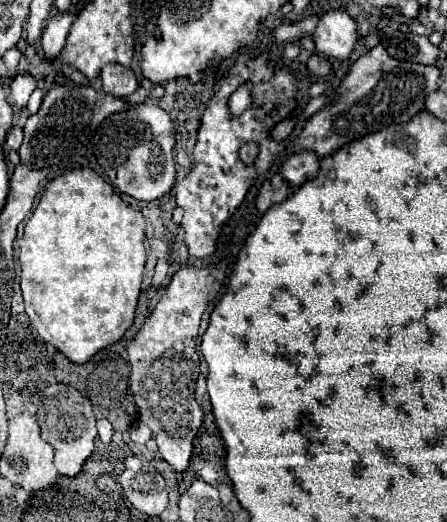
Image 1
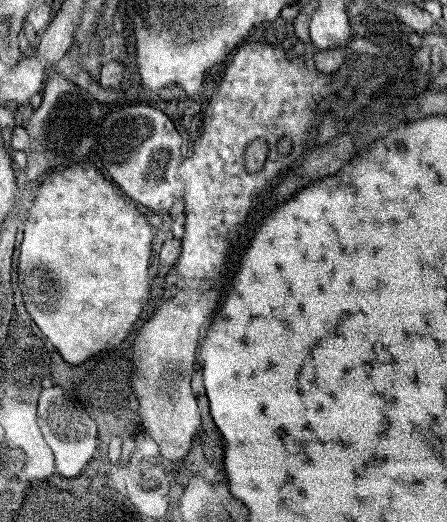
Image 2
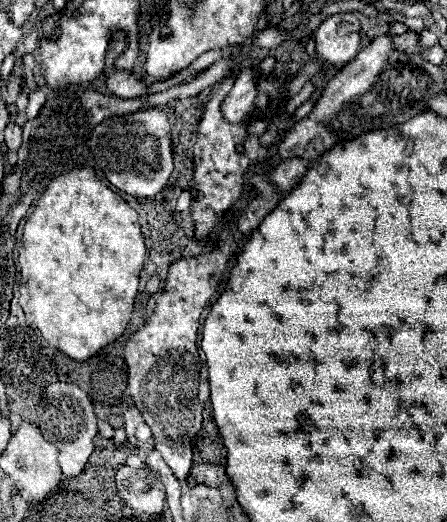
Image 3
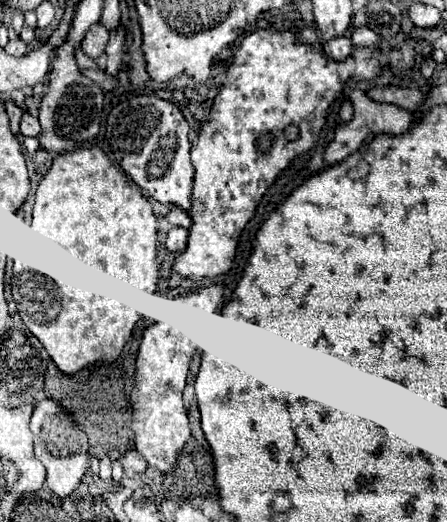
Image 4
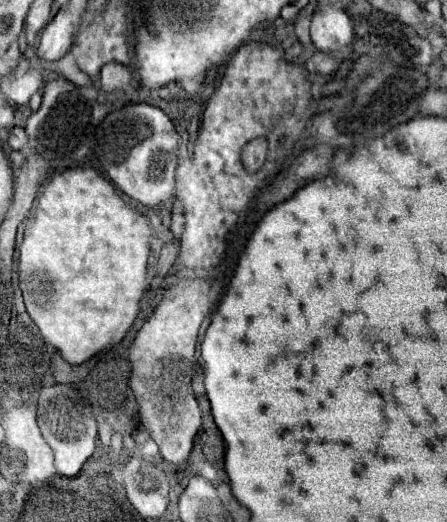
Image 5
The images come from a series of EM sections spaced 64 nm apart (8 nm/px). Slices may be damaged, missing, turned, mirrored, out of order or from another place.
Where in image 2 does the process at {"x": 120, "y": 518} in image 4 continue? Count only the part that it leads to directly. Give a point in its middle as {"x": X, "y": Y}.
{"x": 118, "y": 479}

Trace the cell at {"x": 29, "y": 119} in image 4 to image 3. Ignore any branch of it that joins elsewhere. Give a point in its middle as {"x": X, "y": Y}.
{"x": 13, "y": 134}

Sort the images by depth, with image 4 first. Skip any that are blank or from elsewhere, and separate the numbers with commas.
4, 2, 5, 1, 3

